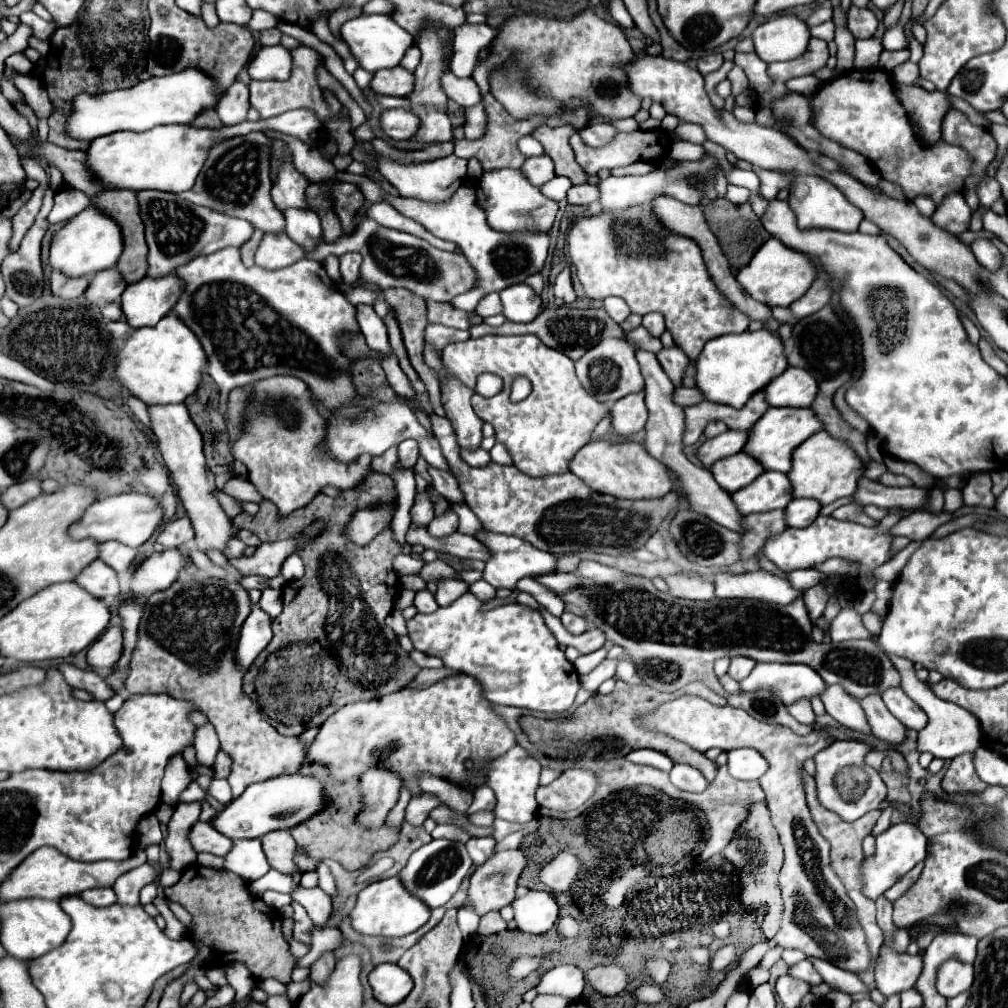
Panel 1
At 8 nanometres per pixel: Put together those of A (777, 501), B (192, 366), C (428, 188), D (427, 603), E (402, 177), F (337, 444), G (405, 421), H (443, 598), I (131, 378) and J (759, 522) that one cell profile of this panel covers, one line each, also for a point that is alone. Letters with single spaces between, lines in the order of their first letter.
A
B I
C E
D
F G
H
J

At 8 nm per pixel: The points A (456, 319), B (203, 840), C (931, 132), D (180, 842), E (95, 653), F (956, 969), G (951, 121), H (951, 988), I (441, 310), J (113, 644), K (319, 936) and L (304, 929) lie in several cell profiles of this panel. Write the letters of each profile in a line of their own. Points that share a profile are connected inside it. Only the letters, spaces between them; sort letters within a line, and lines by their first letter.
A I
B
C
D
E J
F H
G
K
L

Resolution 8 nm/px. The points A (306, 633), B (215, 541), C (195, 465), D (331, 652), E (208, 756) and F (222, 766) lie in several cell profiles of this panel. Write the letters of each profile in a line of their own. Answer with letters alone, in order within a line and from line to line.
A D
B C
E
F

